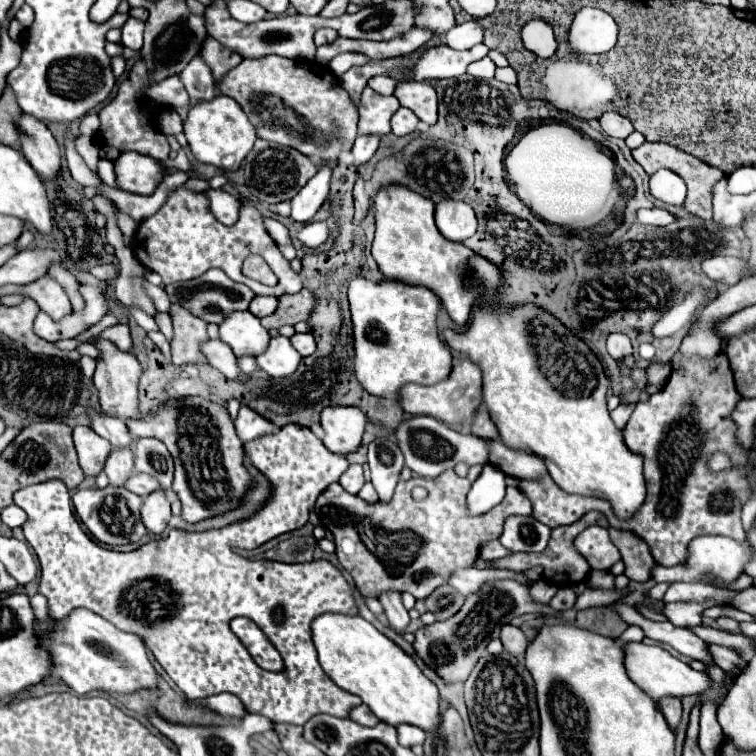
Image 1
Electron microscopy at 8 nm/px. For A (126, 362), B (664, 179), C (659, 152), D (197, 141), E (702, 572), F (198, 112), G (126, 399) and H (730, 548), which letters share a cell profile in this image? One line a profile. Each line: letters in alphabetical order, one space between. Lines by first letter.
A G
B
C
D F
E H

